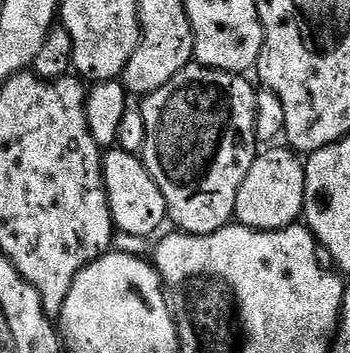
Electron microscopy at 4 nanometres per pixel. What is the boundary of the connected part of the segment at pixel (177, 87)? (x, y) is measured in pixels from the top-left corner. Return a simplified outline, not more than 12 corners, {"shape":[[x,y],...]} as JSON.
{"shape":[[186,66],[143,102],[149,176],[184,234],[234,219],[256,87]]}

